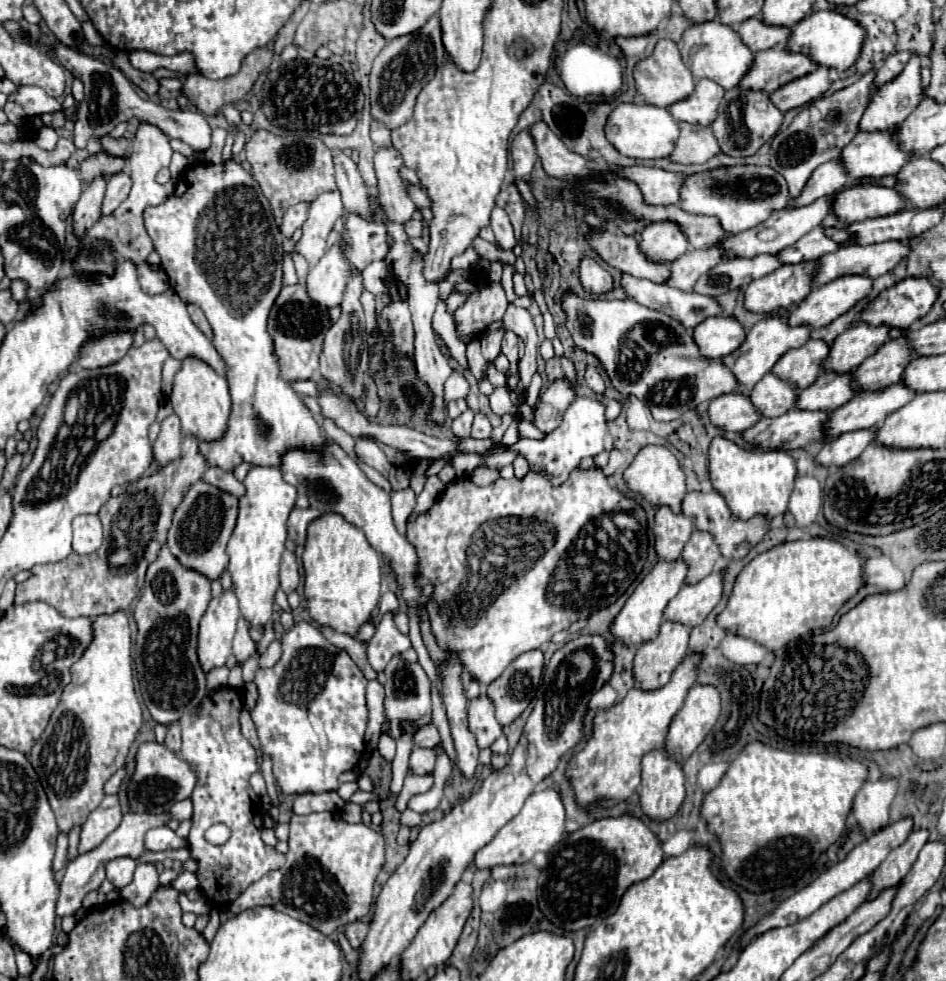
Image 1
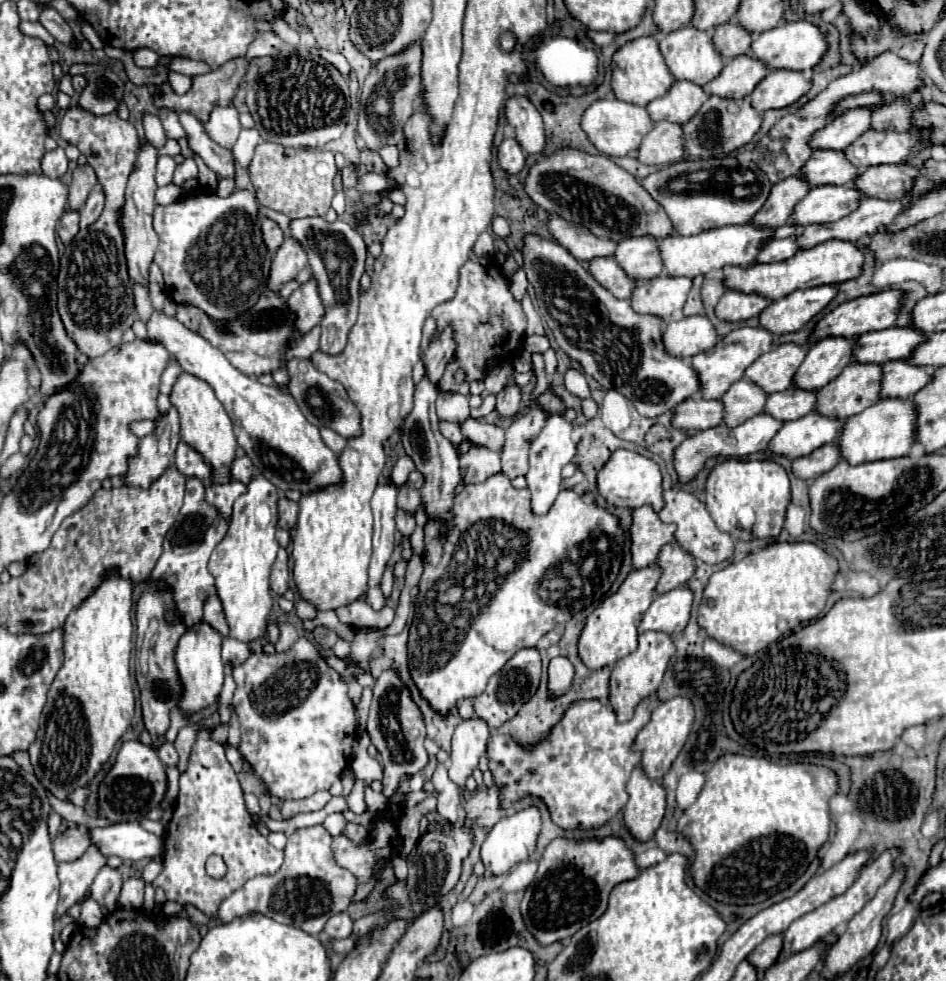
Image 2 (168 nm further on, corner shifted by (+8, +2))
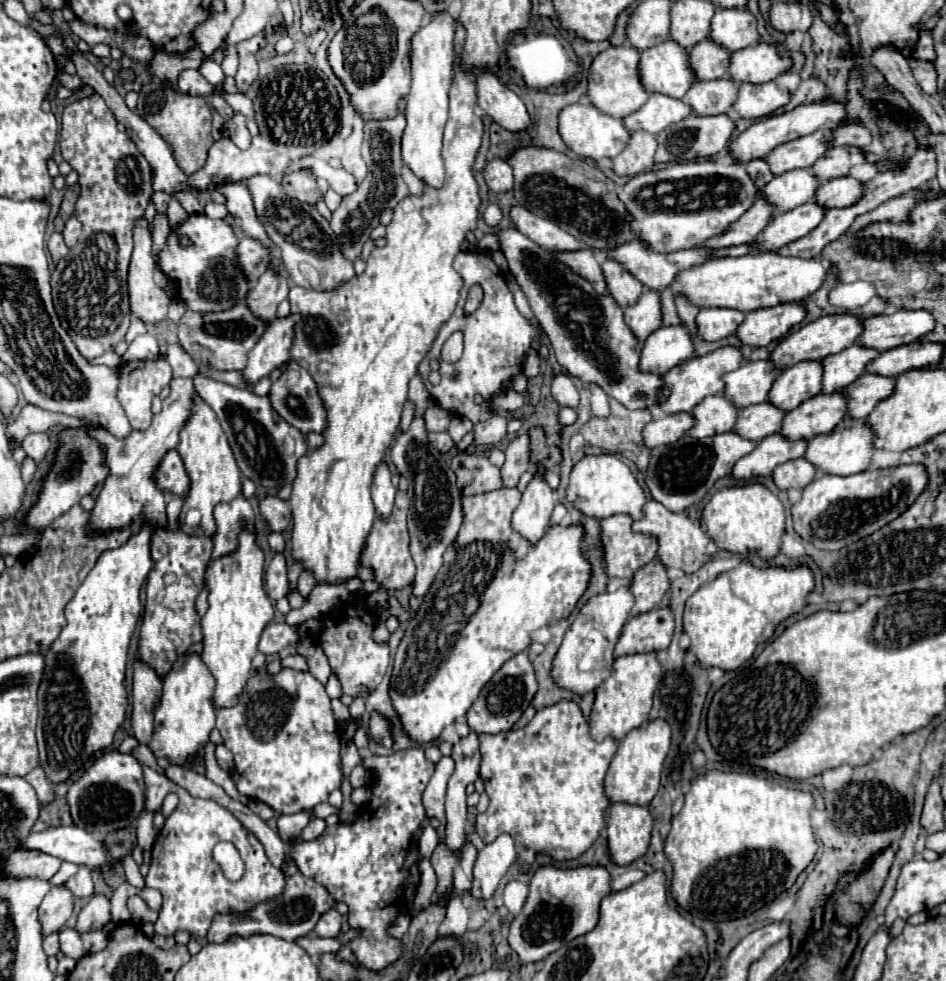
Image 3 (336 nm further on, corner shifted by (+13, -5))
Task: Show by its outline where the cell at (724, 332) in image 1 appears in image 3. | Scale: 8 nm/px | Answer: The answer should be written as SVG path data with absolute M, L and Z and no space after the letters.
M662 326L644 342L640 368L644 372L666 374L694 354L694 342L690 332L686 332L686 326Z

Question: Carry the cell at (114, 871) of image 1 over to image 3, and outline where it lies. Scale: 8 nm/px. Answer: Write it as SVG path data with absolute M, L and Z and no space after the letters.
M98 892L90 898L90 902L78 914L76 930L78 932L88 932L88 930L94 930L94 928L104 928L108 922L112 922L110 898L102 892Z

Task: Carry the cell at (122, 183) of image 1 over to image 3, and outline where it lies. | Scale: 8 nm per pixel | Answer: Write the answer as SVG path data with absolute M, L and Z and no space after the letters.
M72 216L72 218L66 222L66 228L64 228L64 232L62 232L62 234L64 234L64 240L66 240L66 244L68 244L70 248L76 244L80 232L82 232L82 224L80 224L80 220L78 220L76 216Z

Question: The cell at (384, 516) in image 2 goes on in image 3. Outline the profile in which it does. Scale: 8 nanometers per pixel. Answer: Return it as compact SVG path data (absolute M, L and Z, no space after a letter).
M382 462L374 474L374 482L372 482L372 502L376 506L376 514L378 518L388 518L394 506L394 496L396 496L396 488L390 482L390 470L388 466Z

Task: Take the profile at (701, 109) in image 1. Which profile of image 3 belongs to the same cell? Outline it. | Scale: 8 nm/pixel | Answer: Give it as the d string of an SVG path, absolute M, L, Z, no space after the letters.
M650 94L648 102L630 116L624 118L624 124L630 132L644 130L650 134L660 134L670 124L676 124L692 114L692 108L678 100L664 94Z

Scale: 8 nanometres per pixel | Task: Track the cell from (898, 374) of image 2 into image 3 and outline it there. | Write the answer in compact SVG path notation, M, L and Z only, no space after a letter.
M870 372L862 374L854 384L844 388L848 396L848 416L866 418L882 400L892 396L894 388L896 388L896 378L878 376Z

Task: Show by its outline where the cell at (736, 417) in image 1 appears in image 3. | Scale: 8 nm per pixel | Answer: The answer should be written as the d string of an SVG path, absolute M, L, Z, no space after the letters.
M690 412L666 414L660 420L652 420L644 428L644 444L648 448L656 448L662 444L674 444L674 440L680 440L694 424L696 424L696 418Z

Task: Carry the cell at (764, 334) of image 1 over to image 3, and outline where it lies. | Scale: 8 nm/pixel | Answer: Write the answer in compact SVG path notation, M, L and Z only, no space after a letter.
M726 346L726 348L718 348L706 356L694 356L692 360L688 360L686 364L680 364L676 368L672 368L668 374L664 374L664 382L670 388L670 396L666 402L662 402L662 410L666 414L676 414L676 412L692 412L696 404L700 404L706 396L712 394L720 394L724 392L724 380L722 376L726 372L732 372L736 368L740 368L744 364L744 354L740 348L736 346Z

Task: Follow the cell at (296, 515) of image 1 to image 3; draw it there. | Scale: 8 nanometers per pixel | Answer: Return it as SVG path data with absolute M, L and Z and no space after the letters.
M268 496L260 502L260 510L262 510L262 516L266 518L268 522L268 528L272 532L282 532L290 520L292 520L292 512L290 512L290 504L276 498L276 496Z

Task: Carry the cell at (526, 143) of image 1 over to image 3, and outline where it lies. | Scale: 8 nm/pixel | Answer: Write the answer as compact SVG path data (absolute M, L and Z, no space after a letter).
M494 158L484 168L484 180L492 192L506 192L514 184L512 166L504 158Z

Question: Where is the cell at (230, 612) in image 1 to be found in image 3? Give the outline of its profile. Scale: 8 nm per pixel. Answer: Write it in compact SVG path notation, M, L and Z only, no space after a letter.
M184 652L182 656L178 656L172 670L164 676L162 702L154 720L154 736L150 748L156 756L166 756L180 766L186 766L188 756L202 756L208 734L216 724L216 706L212 700L214 686L216 680L202 662L200 654Z

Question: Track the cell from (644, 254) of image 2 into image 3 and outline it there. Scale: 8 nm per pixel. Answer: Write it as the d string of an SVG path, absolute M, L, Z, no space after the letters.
M608 258L602 262L602 272L606 276L610 296L622 308L626 308L628 304L634 304L640 298L642 288L644 288L642 282L634 280L634 276L630 276L630 272L626 272L626 268L622 268L622 264Z

